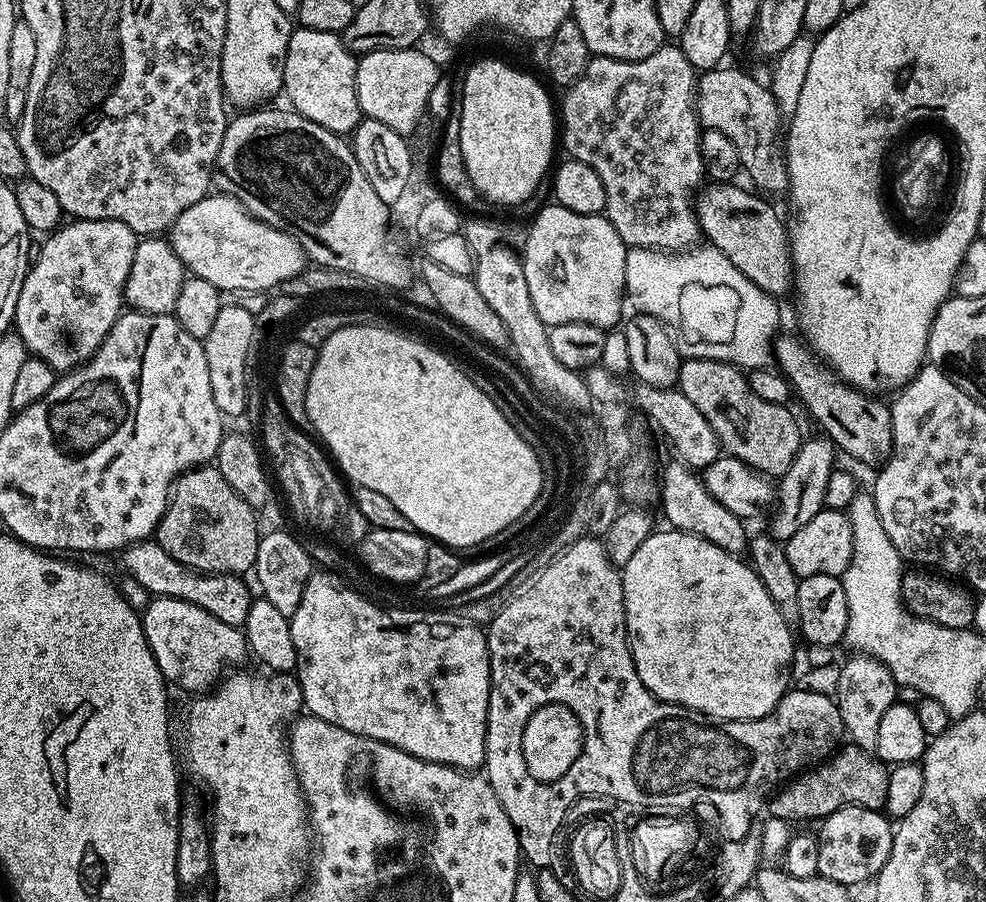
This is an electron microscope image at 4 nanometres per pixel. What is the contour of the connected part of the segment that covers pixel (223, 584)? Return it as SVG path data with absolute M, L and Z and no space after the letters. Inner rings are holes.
M155 539L141 540L138 544L131 544L123 549L124 568L129 577L136 579L153 597L169 596L190 602L194 606L202 606L214 618L222 618L222 622L243 625L248 608L254 599L253 593L248 593L248 588L243 584L239 575L227 576L226 574L198 574L192 568L182 566Z

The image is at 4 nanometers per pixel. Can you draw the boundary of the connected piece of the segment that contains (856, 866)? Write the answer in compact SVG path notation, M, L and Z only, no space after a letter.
M846 806L819 821L818 873L839 884L857 886L871 881L882 870L892 845L893 825L887 815L874 808Z

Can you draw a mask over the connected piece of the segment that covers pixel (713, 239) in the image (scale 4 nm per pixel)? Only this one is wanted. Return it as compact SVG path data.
M712 182L697 195L694 207L703 239L726 254L726 258L730 258L730 262L734 262L734 266L754 282L754 286L766 290L766 294L783 298L794 288L792 249L788 247L789 229L763 195L738 185L736 182Z

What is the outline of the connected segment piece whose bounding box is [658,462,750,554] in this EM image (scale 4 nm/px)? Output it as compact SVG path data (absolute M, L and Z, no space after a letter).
M681 462L673 463L662 468L658 476L660 486L658 508L664 511L664 516L668 519L667 527L677 532L694 534L698 538L706 538L714 542L714 546L727 552L743 553L750 539L750 532L744 529L747 528L745 521L730 514L730 510L726 510L722 502L716 501L714 494L706 490L703 479L693 469Z

